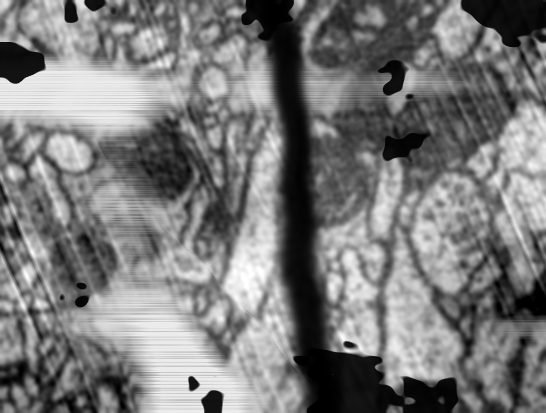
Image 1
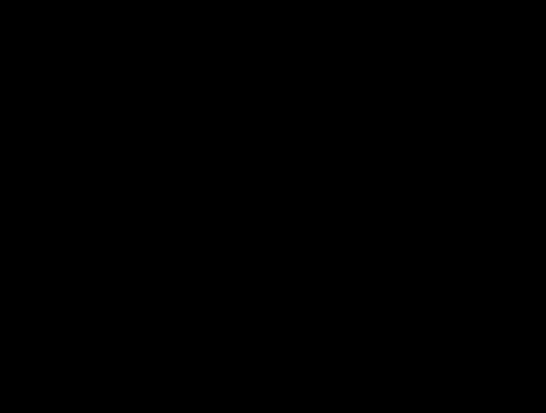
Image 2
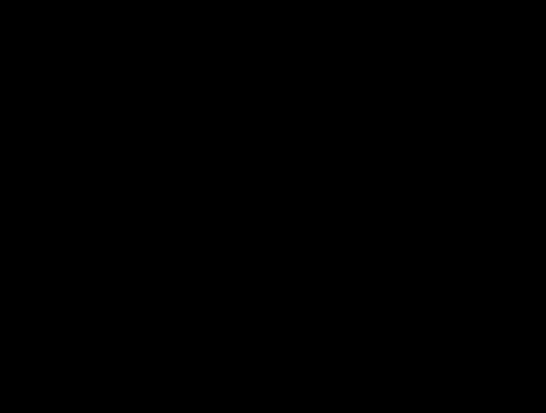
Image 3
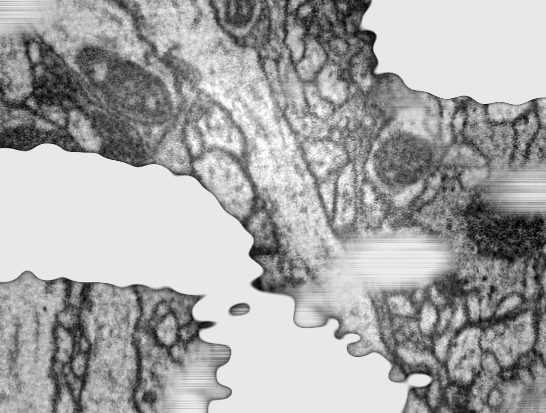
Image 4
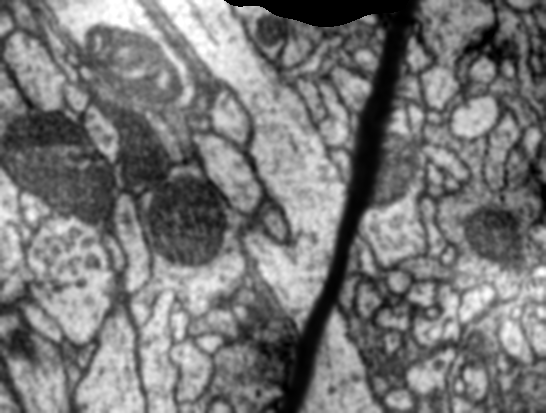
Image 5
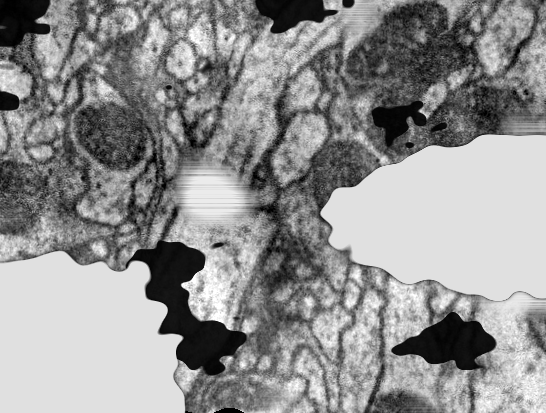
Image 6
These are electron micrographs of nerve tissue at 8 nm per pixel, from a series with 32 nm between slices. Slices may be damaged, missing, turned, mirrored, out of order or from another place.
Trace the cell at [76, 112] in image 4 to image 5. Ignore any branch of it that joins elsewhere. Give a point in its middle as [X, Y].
[104, 136]

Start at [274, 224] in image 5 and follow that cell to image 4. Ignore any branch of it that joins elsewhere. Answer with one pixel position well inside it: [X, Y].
[258, 232]

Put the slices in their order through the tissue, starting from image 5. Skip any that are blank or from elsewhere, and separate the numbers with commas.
5, 1, 6, 4

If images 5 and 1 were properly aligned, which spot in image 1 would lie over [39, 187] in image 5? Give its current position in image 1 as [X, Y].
[475, 137]

